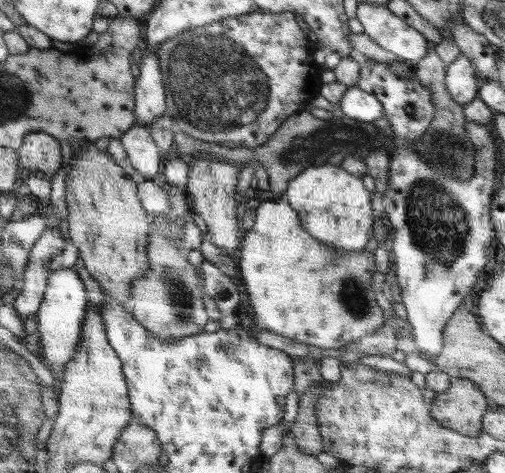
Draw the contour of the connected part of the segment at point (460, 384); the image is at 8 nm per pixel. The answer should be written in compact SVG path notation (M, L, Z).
M459 379L433 398L430 416L443 427L477 437L482 432L484 413L489 399L471 380Z

